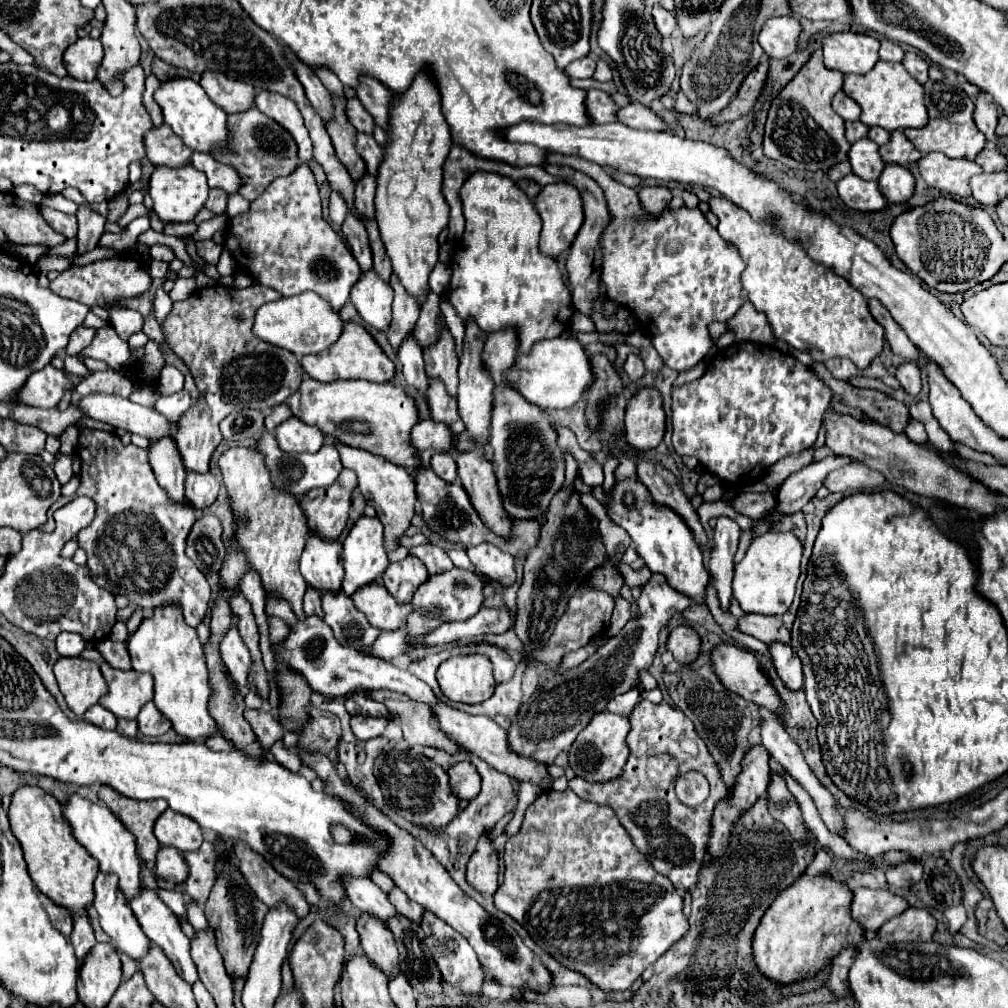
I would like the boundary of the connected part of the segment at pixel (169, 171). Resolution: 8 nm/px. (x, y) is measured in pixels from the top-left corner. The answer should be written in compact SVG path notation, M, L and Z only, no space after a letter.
M187 164L185 168L155 168L151 174L151 182L149 182L149 194L153 198L153 208L157 212L157 216L165 222L165 224L187 224L193 222L197 212L205 206L207 200L207 180L203 180L201 172L195 172L195 168L191 168L191 164Z

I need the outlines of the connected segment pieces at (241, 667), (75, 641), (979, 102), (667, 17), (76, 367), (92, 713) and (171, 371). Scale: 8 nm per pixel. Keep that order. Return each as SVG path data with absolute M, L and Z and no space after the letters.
M233 616L231 632L221 642L221 652L223 652L223 662L227 664L231 678L237 682L239 688L247 688L247 676L251 670L251 654L243 640L239 638L237 632L237 616Z
M61 632L55 644L61 656L79 656L85 650L85 640L79 634L71 634L71 632Z
M981 92L979 98L975 100L975 124L977 128L987 136L987 140L997 146L999 144L999 136L995 134L995 126L997 126L997 106Z
M659 4L653 6L653 16L655 16L655 26L659 28L659 32L663 34L663 38L667 38L675 28L677 28L677 18L673 12L661 8Z
M65 356L65 370L77 376L89 376L91 370L87 370L87 366L77 358L77 356Z
M101 704L91 706L91 708L83 714L83 718L87 718L89 722L93 722L93 724L97 724L99 728L105 728L105 730L115 730L115 726L117 726L117 718L115 718L107 708L103 708Z
M165 366L161 372L161 378L157 382L157 390L163 396L169 396L169 394L179 392L181 388L183 388L183 374L175 366Z

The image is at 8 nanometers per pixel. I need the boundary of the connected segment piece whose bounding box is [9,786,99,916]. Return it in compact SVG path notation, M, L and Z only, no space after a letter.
M21 788L13 794L9 820L15 838L21 842L27 870L35 886L55 904L67 908L73 916L85 910L95 900L93 880L99 868L97 860L89 852L83 852L81 844L71 836L71 828L63 824L59 802L41 788Z

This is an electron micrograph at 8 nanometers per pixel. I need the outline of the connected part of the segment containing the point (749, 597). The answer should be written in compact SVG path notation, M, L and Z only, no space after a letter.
M771 530L767 536L753 540L745 558L735 566L733 594L745 612L781 616L789 610L795 594L801 564L801 542L793 532Z

